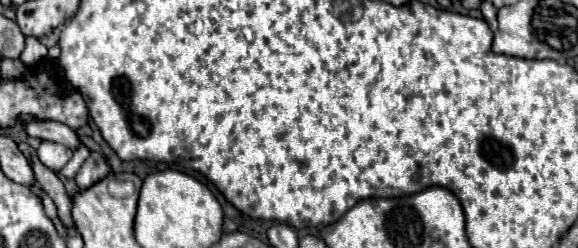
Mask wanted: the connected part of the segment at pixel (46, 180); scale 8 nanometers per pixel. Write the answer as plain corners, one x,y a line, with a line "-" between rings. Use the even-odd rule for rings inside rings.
22,142
22,144
18,144
18,146
20,146
22,154
28,158
30,166
32,166
32,170
34,170
34,176
36,176
38,186
40,186
40,188
54,200
54,204
58,206
58,214
60,214
62,224
64,224
64,226
72,226
72,216
70,216
70,212
72,212
72,200
70,200
70,196
68,196
68,192
66,192
62,180
56,176
56,172
48,170
48,168
38,160
38,154
36,154
36,150
34,150
30,144

